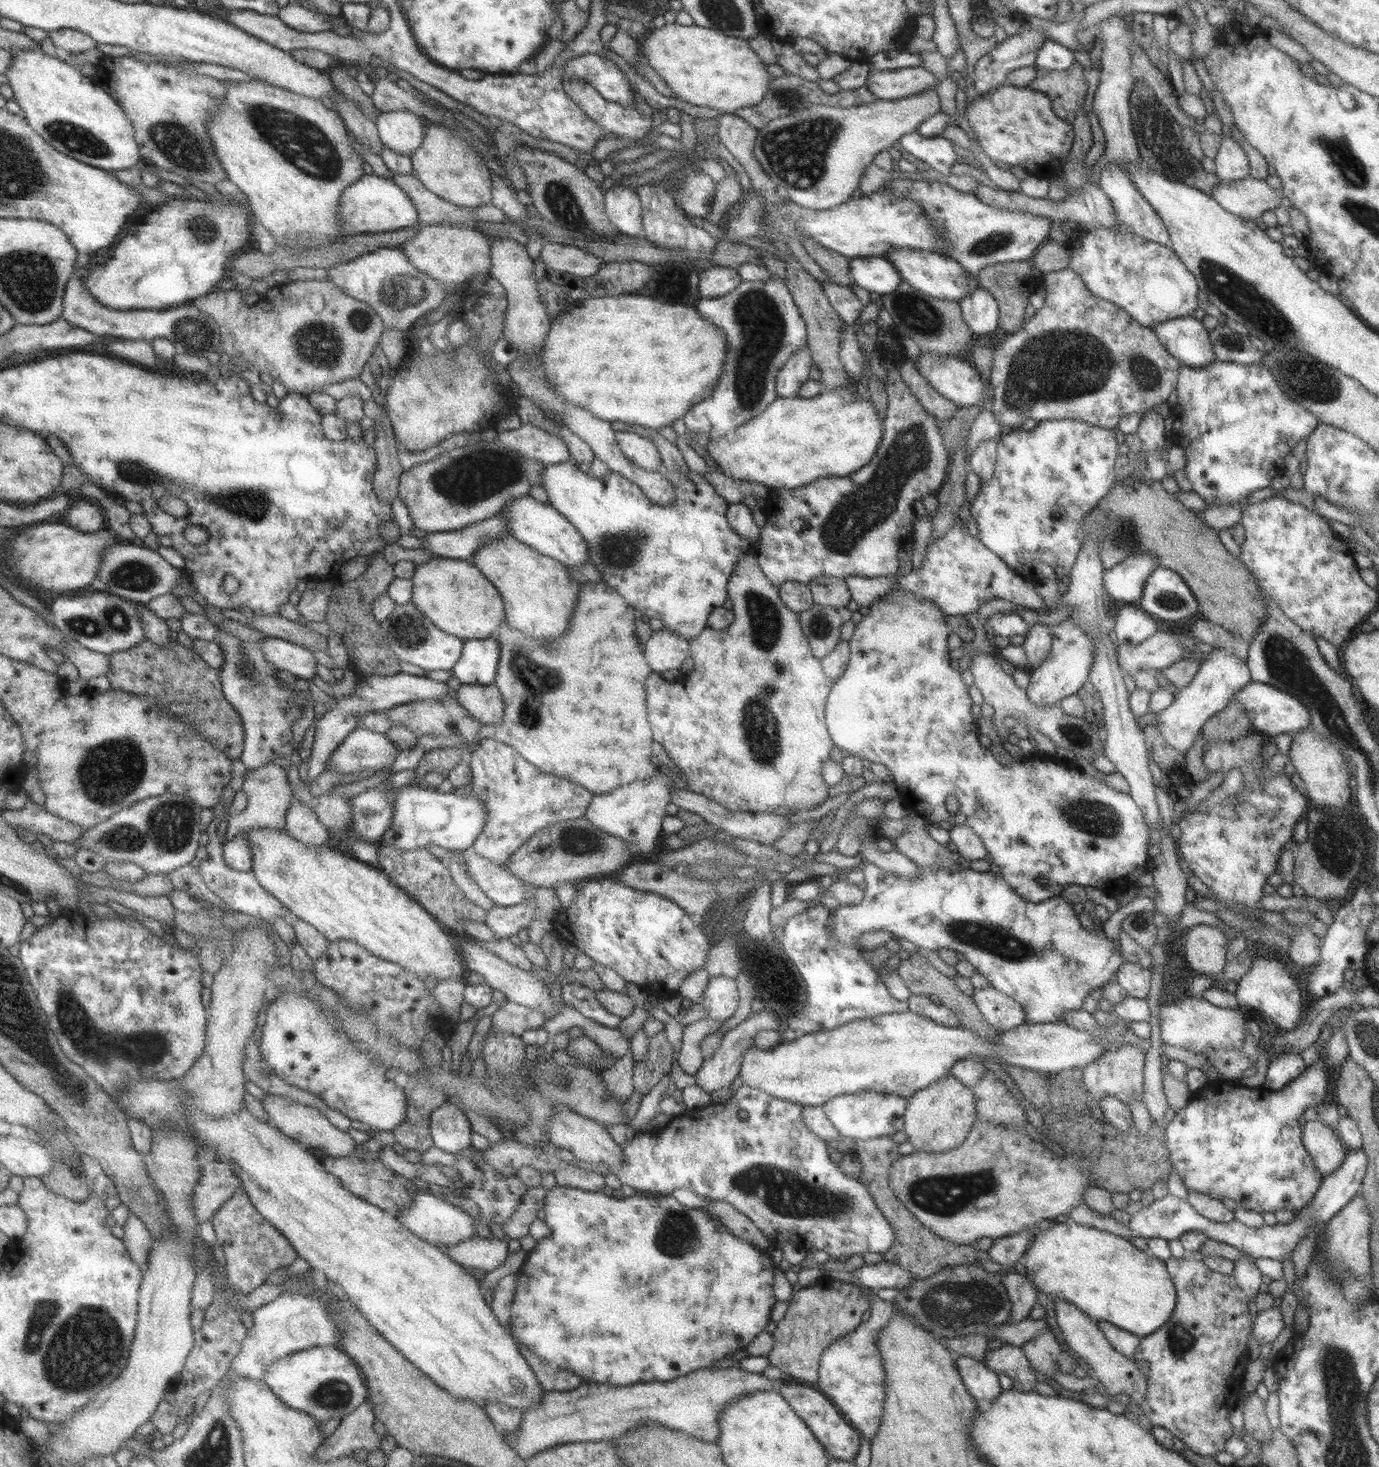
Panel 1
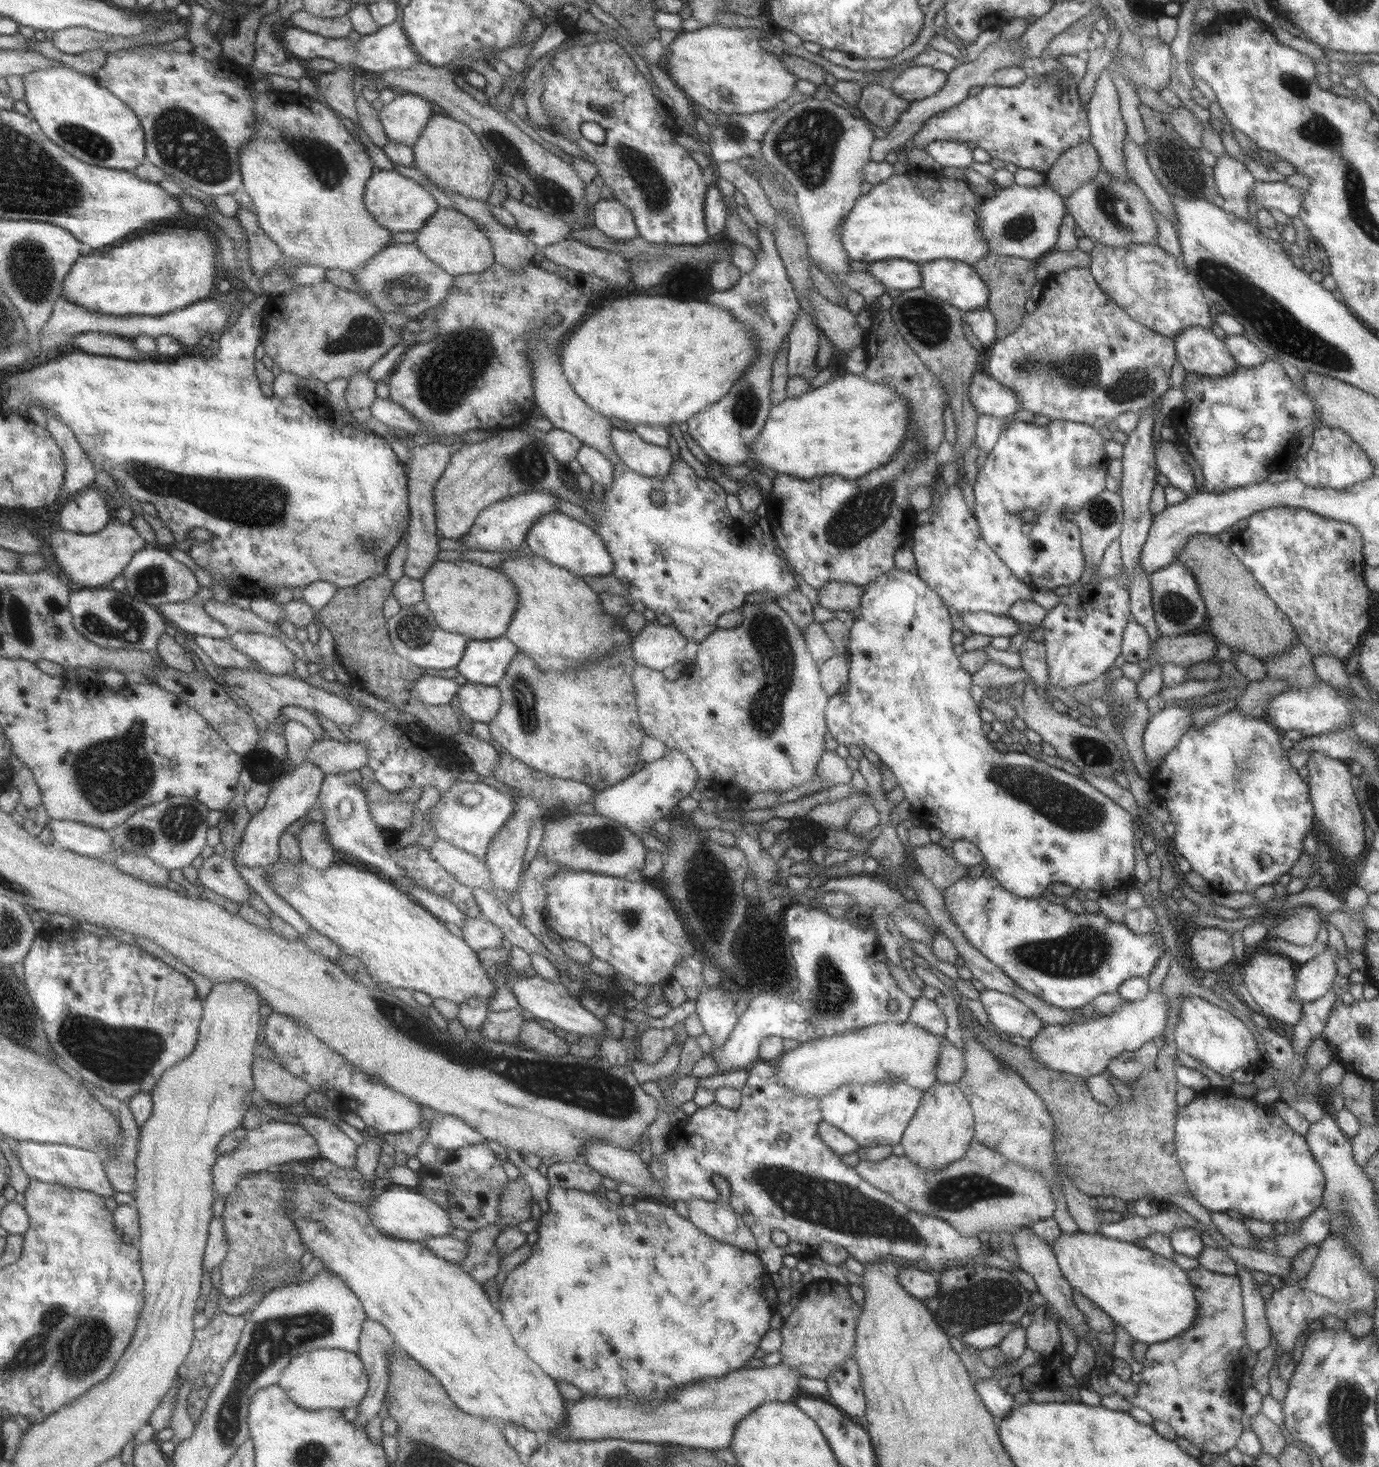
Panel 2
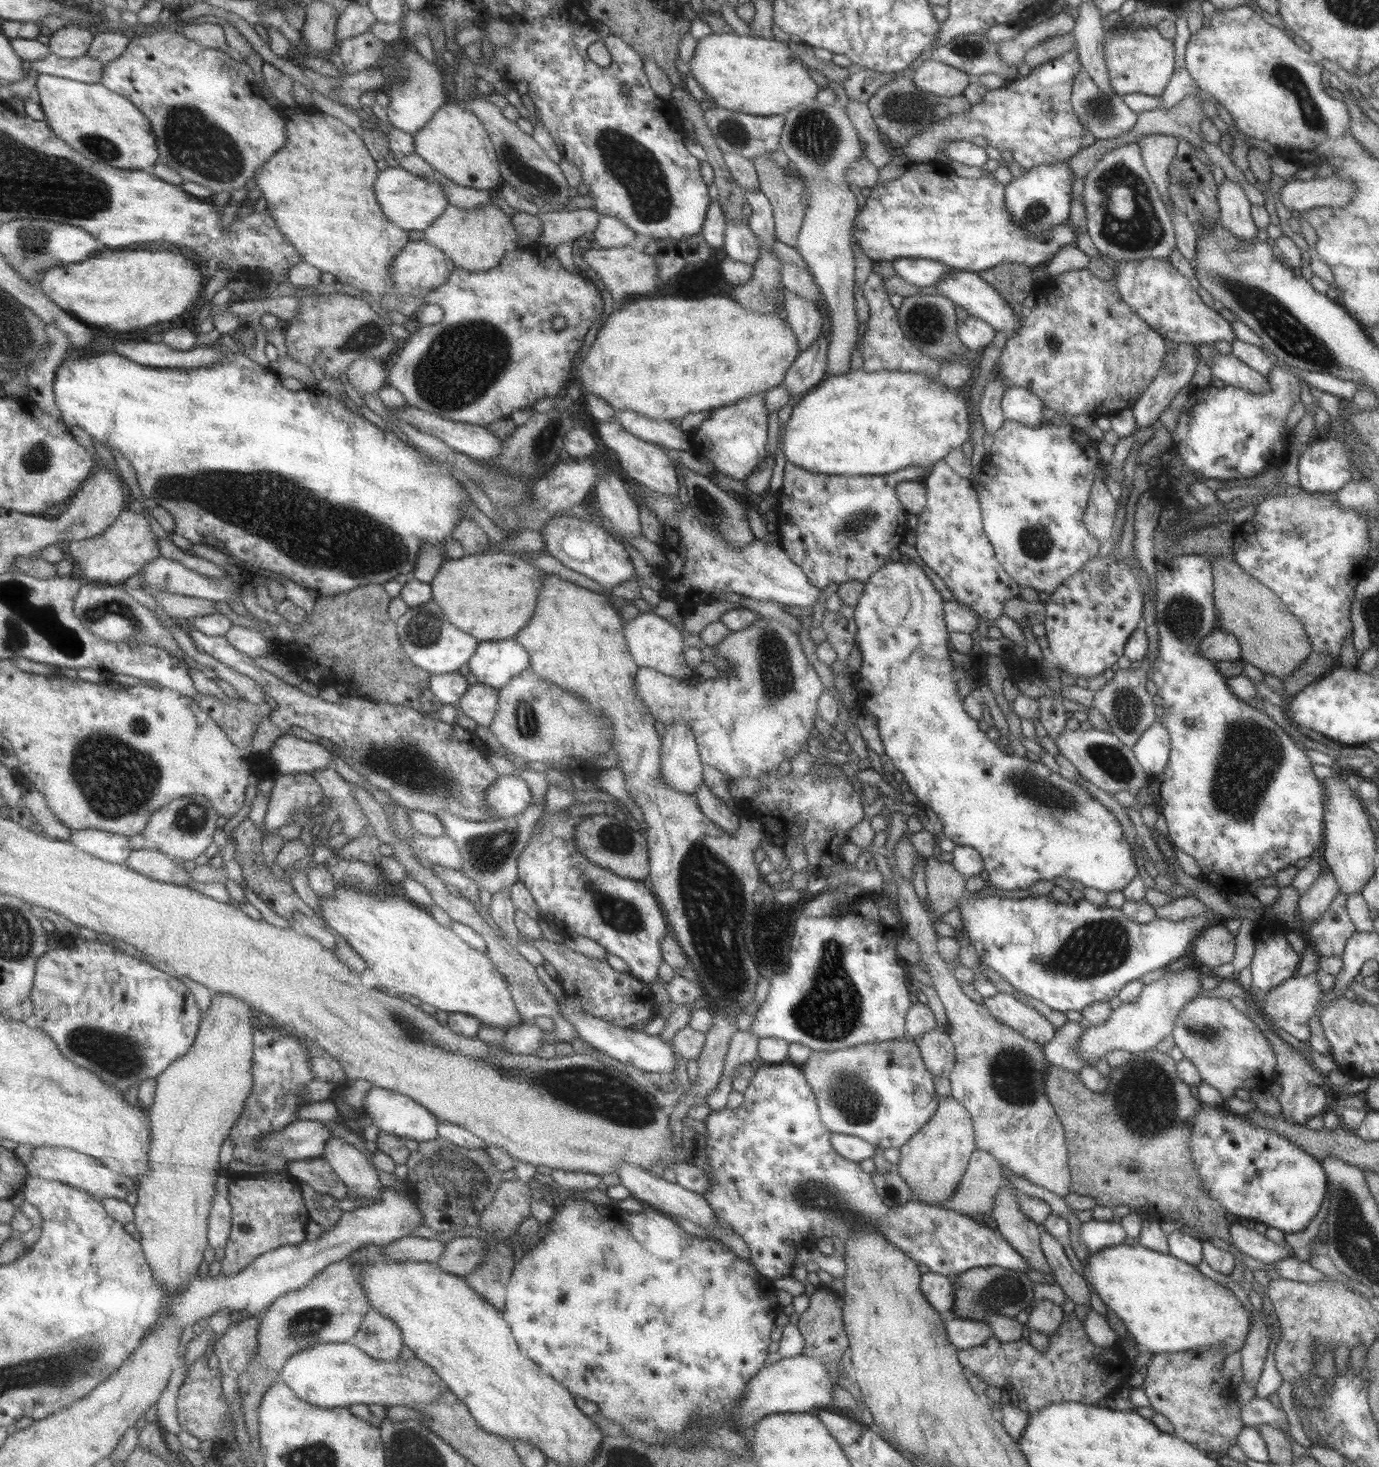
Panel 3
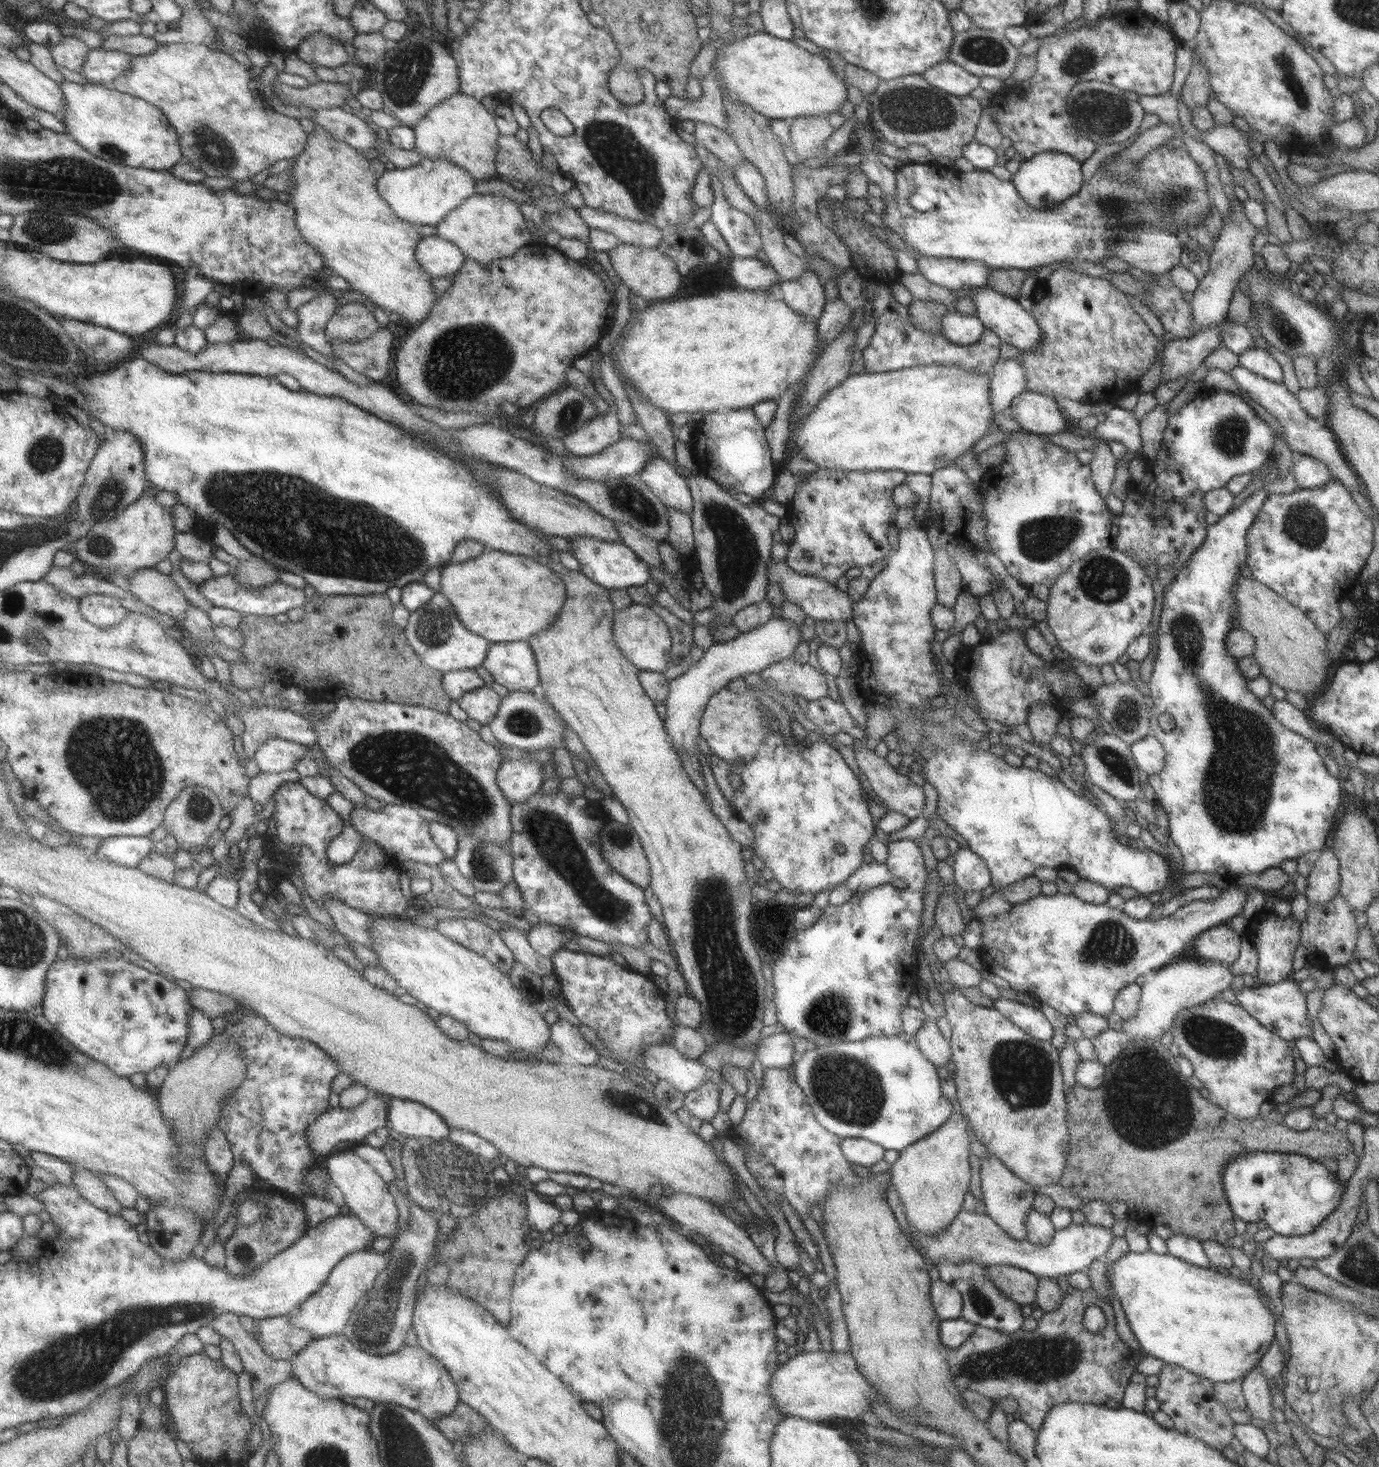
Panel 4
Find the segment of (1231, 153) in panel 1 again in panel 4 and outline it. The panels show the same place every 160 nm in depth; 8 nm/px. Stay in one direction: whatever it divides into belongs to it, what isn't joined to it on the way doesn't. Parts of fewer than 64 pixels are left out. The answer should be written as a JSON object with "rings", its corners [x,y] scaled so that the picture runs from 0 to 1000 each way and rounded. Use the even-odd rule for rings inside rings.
{"rings":[[[896,136],[892,139],[891,148],[886,149],[887,155],[883,161],[880,170],[876,174],[877,184],[869,191],[869,196],[866,198],[865,204],[863,205],[866,222],[864,226],[869,226],[878,221],[883,221],[889,217],[890,209],[894,196],[898,194],[900,187],[909,181],[909,172],[907,164],[914,158],[906,153],[902,147],[901,138]]]}

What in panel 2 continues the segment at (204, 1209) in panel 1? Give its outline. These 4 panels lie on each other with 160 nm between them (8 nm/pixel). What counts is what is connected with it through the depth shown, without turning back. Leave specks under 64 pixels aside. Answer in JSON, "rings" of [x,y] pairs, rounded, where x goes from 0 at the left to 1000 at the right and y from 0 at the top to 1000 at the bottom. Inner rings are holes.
{"rings":[[[195,764],[185,770],[178,771],[178,776],[175,778],[173,781],[167,786],[159,788],[157,792],[154,794],[157,816],[164,818],[172,810],[173,806],[180,802],[181,800],[195,798],[200,797],[205,793],[212,791],[225,793],[226,791],[234,789],[231,777],[216,766]]]}

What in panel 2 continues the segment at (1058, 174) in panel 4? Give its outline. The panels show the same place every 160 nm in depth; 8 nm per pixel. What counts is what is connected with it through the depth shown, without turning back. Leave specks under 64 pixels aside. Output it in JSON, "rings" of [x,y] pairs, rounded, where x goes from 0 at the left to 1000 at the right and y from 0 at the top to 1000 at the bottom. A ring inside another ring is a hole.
{"rings":[[[759,123],[749,128],[742,128],[736,125],[730,128],[725,127],[718,136],[709,139],[708,156],[711,157],[711,162],[716,166],[716,173],[749,177],[764,170],[773,143],[772,134],[768,134]]]}

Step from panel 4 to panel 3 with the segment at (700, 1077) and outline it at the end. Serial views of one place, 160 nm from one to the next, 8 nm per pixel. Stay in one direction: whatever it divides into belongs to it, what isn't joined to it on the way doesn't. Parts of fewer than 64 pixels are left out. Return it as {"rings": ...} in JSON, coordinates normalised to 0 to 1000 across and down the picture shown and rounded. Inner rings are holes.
{"rings":[[[408,680],[403,682],[405,691],[408,693],[416,701],[418,706],[426,710],[433,716],[440,718],[448,725],[453,725],[468,731],[476,731],[476,732],[489,732],[490,724],[488,721],[488,714],[482,712],[477,706],[470,706],[466,703],[457,701],[450,701],[439,697],[433,693],[429,693],[426,690],[422,689],[418,682]]]}

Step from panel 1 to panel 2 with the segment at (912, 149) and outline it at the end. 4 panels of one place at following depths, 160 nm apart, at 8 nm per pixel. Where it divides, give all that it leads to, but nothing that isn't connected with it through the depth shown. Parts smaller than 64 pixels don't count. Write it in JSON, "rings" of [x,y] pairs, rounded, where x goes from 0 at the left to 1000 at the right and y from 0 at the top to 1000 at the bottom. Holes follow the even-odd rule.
{"rings":[[[677,95],[675,98],[671,98],[671,102],[682,115],[697,115],[703,113],[705,108],[705,102],[700,97],[694,96]]]}

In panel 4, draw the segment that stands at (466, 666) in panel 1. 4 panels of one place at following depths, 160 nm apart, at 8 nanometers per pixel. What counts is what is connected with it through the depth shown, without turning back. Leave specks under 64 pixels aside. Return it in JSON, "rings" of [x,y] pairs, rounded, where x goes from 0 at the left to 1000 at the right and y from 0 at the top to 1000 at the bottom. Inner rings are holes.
{"rings":[[[381,437],[356,438],[350,454],[368,471],[391,470],[389,448]]]}

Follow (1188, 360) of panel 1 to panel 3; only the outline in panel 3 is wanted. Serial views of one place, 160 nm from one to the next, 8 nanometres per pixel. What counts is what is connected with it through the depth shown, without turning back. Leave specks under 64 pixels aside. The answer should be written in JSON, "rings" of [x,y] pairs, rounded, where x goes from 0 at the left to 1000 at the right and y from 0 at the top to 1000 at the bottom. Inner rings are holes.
{"rings":[[[869,234],[867,235],[869,247],[872,245],[878,252],[878,256],[884,258],[888,262],[901,264],[908,268],[921,267],[920,256],[901,248],[896,243],[892,241],[880,239],[879,234]]]}

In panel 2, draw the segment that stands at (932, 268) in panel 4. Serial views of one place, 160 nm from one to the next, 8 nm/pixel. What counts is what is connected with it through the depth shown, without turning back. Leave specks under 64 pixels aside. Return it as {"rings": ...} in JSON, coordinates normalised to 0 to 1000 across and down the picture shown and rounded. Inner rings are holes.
{"rings":[[[645,177],[628,179],[628,186],[641,196],[648,198],[666,196],[669,192],[666,179],[658,177]]]}

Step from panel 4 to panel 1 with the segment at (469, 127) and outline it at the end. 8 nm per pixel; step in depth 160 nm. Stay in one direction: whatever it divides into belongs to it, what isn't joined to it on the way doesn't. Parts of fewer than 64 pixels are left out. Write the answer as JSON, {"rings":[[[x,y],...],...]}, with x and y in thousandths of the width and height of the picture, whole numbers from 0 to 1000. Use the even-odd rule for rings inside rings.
{"rings":[[[312,85],[307,98],[299,106],[300,119],[315,132],[323,136],[337,142],[352,140],[358,136],[358,117],[352,112],[350,106],[346,106],[337,93],[331,92],[324,85]]]}

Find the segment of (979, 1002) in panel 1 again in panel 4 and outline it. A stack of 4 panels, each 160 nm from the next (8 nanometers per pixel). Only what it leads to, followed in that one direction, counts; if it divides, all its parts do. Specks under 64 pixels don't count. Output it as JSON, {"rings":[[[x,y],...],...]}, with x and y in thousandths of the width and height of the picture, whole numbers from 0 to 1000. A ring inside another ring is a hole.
{"rings":[[[726,680],[719,683],[719,686],[749,708],[762,709],[764,701],[753,688]]]}

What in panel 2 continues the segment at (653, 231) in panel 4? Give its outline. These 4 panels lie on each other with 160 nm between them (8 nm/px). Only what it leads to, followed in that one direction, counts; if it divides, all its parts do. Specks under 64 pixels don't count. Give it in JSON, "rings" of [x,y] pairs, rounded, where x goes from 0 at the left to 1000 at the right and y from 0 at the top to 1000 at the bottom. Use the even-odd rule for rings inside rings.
{"rings":[[[367,133],[363,140],[373,149],[373,157],[380,160],[389,170],[413,163],[414,155],[403,147],[397,147],[389,141],[381,140],[378,136]]]}

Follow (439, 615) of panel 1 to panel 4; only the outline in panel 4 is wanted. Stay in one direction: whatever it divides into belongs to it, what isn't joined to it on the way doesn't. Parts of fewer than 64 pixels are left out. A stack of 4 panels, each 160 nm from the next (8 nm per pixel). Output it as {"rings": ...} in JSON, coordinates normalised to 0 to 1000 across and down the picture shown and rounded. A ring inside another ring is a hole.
{"rings":[[[359,374],[339,383],[327,383],[320,389],[320,404],[327,410],[336,426],[356,438],[382,438],[385,432],[404,423],[410,408],[404,391],[387,380]]]}

